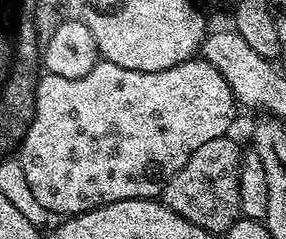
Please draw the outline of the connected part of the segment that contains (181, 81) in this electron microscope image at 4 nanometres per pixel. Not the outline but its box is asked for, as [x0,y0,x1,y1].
[16,59,236,215]

